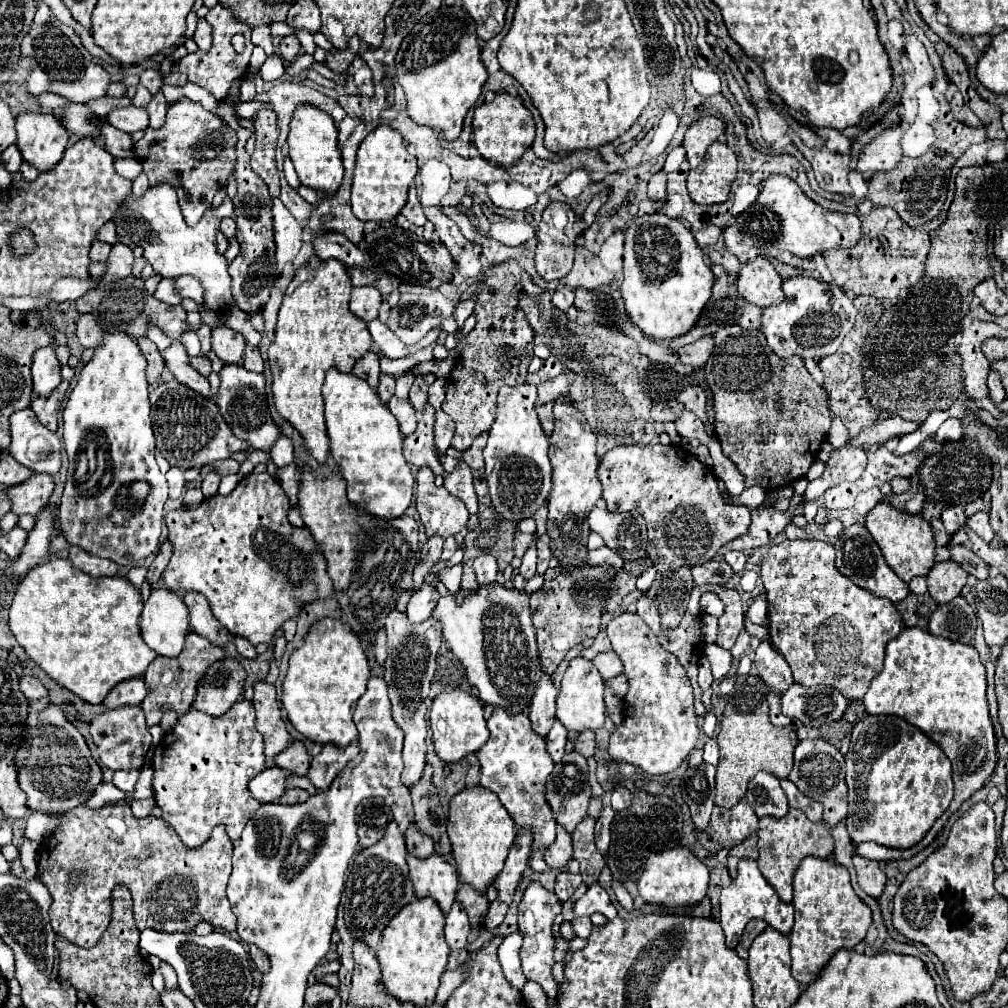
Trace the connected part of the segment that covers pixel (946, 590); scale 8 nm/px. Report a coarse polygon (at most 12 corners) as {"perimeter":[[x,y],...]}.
{"perimeter":[[955,560],[937,562],[927,574],[929,594],[951,602],[967,584]]}

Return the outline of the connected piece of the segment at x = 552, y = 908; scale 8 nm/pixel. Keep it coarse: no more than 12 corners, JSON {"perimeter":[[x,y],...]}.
{"perimeter":[[529,882],[519,904],[521,962],[553,1002],[551,924],[561,900]]}

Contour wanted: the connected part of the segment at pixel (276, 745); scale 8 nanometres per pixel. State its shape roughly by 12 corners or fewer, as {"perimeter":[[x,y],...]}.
{"perimeter":[[255,684],[257,730],[271,758],[289,744],[273,684]]}

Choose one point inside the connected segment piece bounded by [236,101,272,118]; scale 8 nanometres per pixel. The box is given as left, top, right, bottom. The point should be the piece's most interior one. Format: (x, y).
(244, 109)

